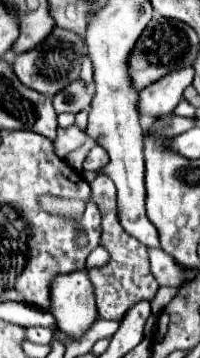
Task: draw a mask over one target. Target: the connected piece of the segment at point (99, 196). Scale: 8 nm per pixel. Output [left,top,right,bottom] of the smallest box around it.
[88,175,160,321]

